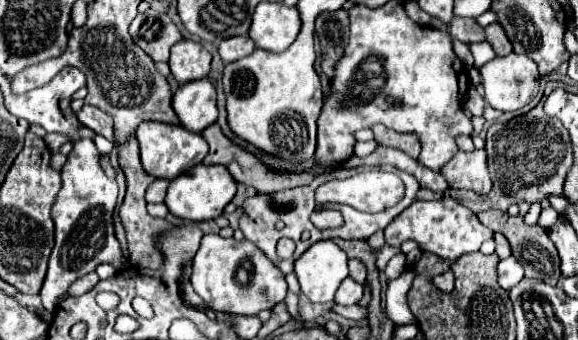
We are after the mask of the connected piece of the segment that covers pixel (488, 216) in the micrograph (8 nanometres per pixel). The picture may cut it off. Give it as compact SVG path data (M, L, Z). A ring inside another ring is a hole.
M496 209L478 213L478 219L480 219L486 227L490 227L492 231L502 233L502 235L510 241L510 245L512 245L512 255L514 255L514 257L518 259L518 263L524 267L526 277L542 279L544 283L556 285L556 281L558 281L558 277L560 277L560 259L558 259L558 251L556 251L554 243L550 241L546 229L542 229L540 225L526 225L526 223L524 223L524 215L510 217L510 215L506 215L506 213L496 211Z

